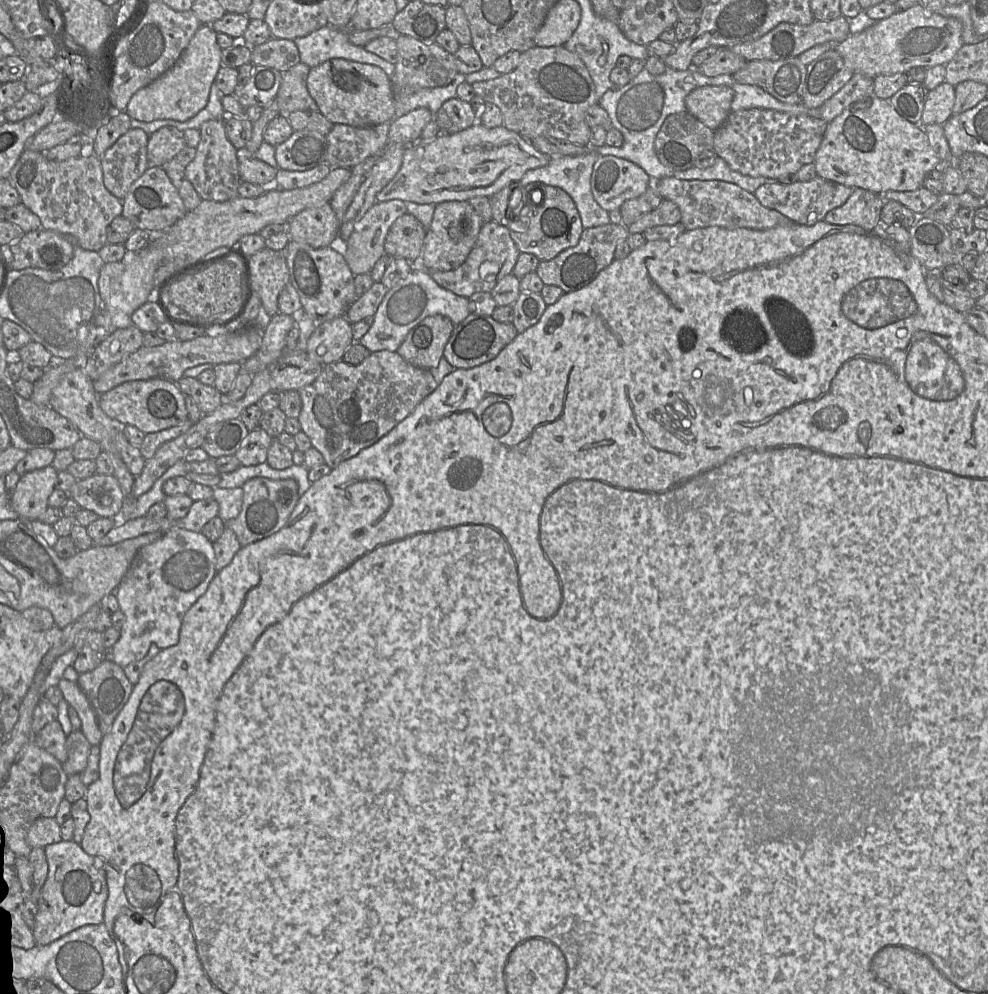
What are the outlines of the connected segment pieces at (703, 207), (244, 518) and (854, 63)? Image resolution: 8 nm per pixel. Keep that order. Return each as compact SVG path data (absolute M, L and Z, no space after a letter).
M674 176L653 180L653 186L663 199L674 202L681 213L686 230L718 226L726 229L746 228L767 230L796 224L780 212L764 207L753 193L722 180L681 180Z
M254 477L247 480L242 488L241 512L235 519L226 522L226 527L233 530L240 545L244 547L278 532L288 521L300 496L298 484L293 479L271 480L265 477Z
M917 4L897 11L843 42L834 45L845 64L854 72L870 78L878 75L905 73L914 67L946 65L963 46L962 24L953 17L925 9Z

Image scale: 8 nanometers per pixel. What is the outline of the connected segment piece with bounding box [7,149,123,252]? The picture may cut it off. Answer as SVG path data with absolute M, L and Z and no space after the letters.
M25 149L7 179L19 193L21 202L39 217L44 229L74 236L78 245L85 250L98 252L106 245L108 225L122 215L122 200L105 187L101 161L96 155L51 161L41 152Z

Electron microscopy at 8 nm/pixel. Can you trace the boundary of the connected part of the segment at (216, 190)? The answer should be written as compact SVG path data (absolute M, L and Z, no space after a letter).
M208 120L200 127L200 141L194 159L186 166L185 175L203 200L224 202L238 195L241 178L238 170L239 151L226 135L223 120Z

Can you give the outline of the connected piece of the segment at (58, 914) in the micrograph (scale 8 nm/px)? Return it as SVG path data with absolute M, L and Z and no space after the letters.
M61 840L43 850L48 873L28 920L30 941L46 945L84 925L104 923L108 888L102 863L73 840Z

